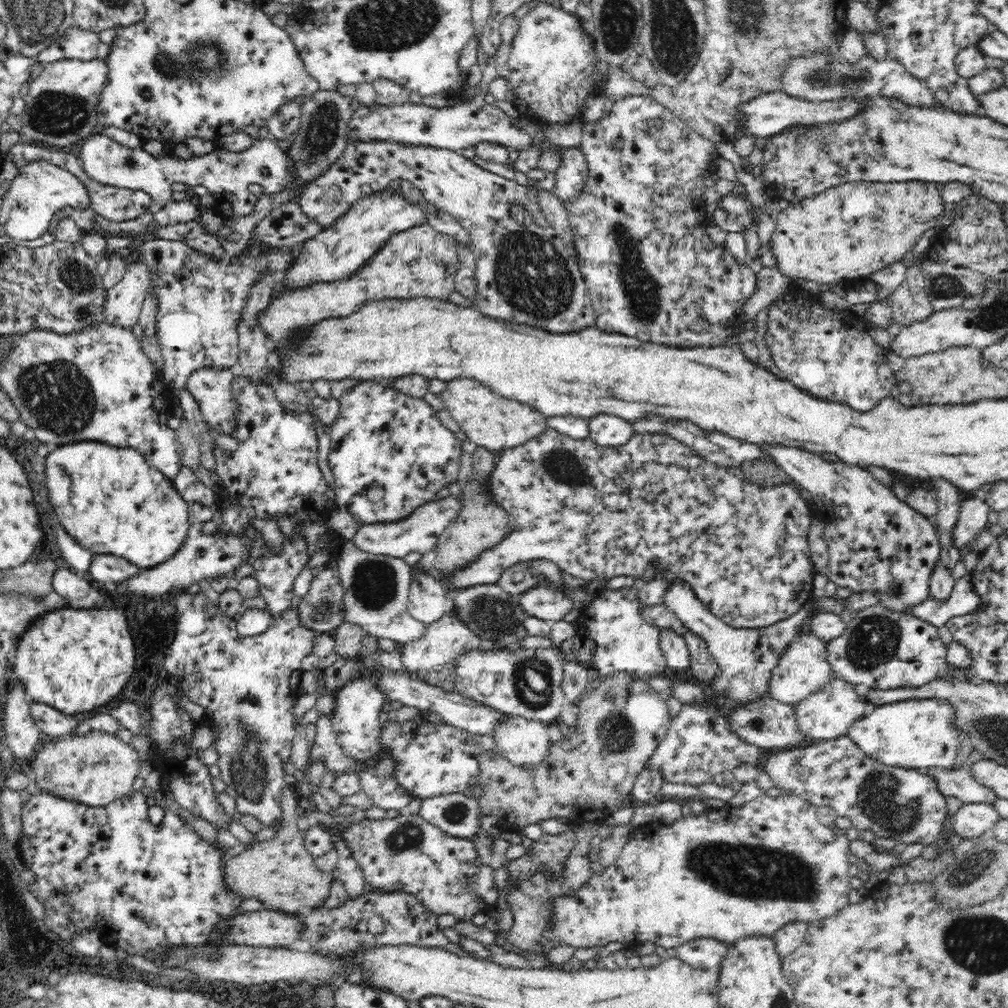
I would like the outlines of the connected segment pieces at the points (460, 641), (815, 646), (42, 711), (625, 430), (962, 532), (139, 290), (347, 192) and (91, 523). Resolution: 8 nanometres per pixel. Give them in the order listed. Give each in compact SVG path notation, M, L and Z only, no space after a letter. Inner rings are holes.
M454 610L448 612L436 622L427 625L422 638L401 645L401 663L403 670L410 676L426 684L437 685L440 681L450 679L455 675L458 660L462 654L468 654L470 650L477 650L480 638L469 631L456 619Z
M809 631L798 634L772 672L768 696L783 703L797 704L807 696L818 692L834 677L830 661L827 658L826 641Z
M32 701L30 705L30 714L36 726L44 734L57 739L62 734L72 734L72 730L80 722L74 718L74 715L67 715L46 704Z
M595 414L587 421L589 437L601 447L624 444L635 433L630 421L613 414Z
M975 498L961 500L959 515L950 535L951 546L960 553L967 551L966 547L983 531L988 512L990 507L985 501Z
M131 259L120 282L107 290L106 321L132 329L138 320L142 302L152 287L152 271L142 259Z
M362 141L362 142L348 142L344 147L344 150L338 155L338 158L323 172L319 177L316 177L312 182L308 182L306 186L299 190L296 194L296 203L299 206L301 212L303 212L308 218L316 221L323 229L330 227L338 218L344 216L356 202L358 202L364 196L370 193L378 192L379 190L388 188L388 183L390 180L396 180L397 178L404 178L410 180L414 186L420 189L423 194L424 202L426 204L432 204L436 208L443 210L456 218L456 220L468 230L470 235L470 249L475 255L475 277L477 280L477 293L472 302L472 306L488 315L492 318L507 320L510 322L520 323L522 325L527 325L536 329L541 329L551 334L572 334L580 332L582 330L591 328L595 325L595 312L592 306L592 301L590 295L588 294L588 289L586 290L586 283L576 282L576 278L572 276L572 272L568 270L568 262L565 258L570 256L570 248L566 246L566 241L560 237L560 235L552 228L552 225L547 221L546 216L539 207L537 201L537 194L534 191L528 193L528 189L516 181L508 180L502 176L496 175L488 170L478 167L475 163L464 156L462 156L453 150L444 150L442 148L432 148L431 146L411 146L405 147L404 143L396 141Z
M84 441L58 446L52 447L46 457L46 484L52 504L56 506L56 514L74 540L96 554L124 556L140 568L156 566L180 550L192 521L189 518L189 502L180 496L171 479L148 465L143 454L103 442Z

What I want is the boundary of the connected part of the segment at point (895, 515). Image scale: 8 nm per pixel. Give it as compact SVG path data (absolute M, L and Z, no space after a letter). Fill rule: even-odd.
M782 443L759 444L761 451L768 459L782 470L792 481L812 494L812 502L820 506L824 514L824 530L828 534L828 554L830 566L827 577L840 586L848 586L856 593L876 591L881 596L881 604L893 612L906 613L906 607L922 602L929 595L928 579L938 561L940 545L934 533L933 519L916 512L906 502L898 500L889 486L880 484L867 470L846 462L828 462L822 454L796 446L786 446Z

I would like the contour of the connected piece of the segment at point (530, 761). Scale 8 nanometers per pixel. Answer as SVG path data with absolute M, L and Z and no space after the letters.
M507 717L492 737L497 754L507 759L516 770L534 770L550 754L547 724L522 717Z

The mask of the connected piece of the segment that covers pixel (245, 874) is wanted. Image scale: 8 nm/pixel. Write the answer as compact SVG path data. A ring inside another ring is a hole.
M292 781L284 786L282 806L282 830L267 842L250 846L241 855L226 860L227 886L244 898L258 898L266 909L300 914L321 908L330 896L332 885L338 877L332 871L322 871L306 848L306 836L298 827L300 814L297 808L302 791Z

